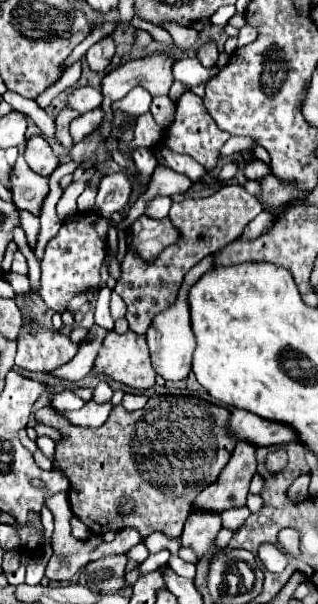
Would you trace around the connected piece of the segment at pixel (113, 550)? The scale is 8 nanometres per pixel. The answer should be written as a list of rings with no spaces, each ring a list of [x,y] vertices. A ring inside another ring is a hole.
[[[52,494],[44,504],[52,512],[52,516],[54,516],[54,532],[52,532],[53,555],[46,567],[46,578],[48,580],[72,580],[74,574],[78,574],[88,562],[98,560],[100,556],[108,556],[108,554],[126,553],[132,546],[136,546],[142,540],[138,530],[126,528],[126,530],[116,532],[115,539],[112,542],[105,542],[101,536],[96,535],[91,535],[86,542],[81,542],[70,536],[72,510],[70,510],[66,494]]]

